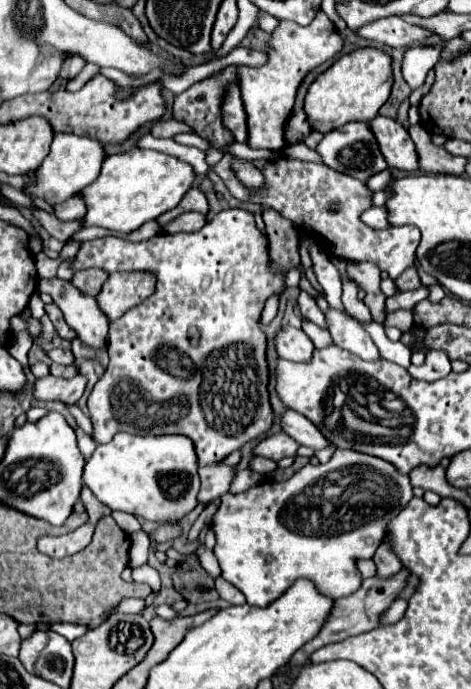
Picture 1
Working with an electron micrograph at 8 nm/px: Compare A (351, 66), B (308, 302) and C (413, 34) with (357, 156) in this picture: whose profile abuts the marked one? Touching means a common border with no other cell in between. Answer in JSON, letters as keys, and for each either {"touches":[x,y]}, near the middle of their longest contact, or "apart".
{"A":{"touches":[344,124]},"B":"apart","C":"apart"}

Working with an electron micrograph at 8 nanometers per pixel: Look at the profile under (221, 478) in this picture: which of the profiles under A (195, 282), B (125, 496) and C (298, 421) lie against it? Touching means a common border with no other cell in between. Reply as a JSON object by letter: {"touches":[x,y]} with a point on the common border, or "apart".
{"A":{"touches":[209,464]},"B":{"touches":[199,484]},"C":"apart"}

